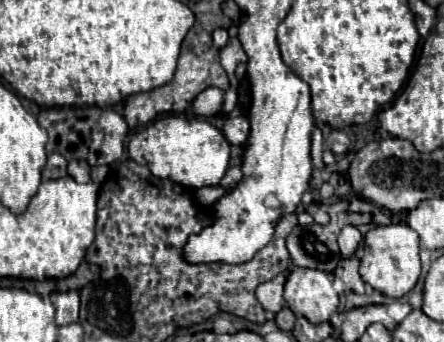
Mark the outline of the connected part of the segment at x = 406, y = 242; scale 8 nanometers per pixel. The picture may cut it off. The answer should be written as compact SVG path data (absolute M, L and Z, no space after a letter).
M404 223L390 224L386 227L372 227L364 235L364 255L360 259L359 273L362 281L370 285L374 291L398 299L410 293L421 275L421 261L419 257L420 239Z

